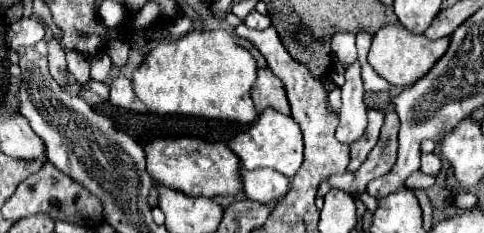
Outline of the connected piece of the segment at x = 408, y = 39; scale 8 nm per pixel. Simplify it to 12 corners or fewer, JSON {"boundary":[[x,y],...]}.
{"boundary":[[386,25],[368,63],[392,85],[410,87],[446,55],[450,37],[428,41]]}

